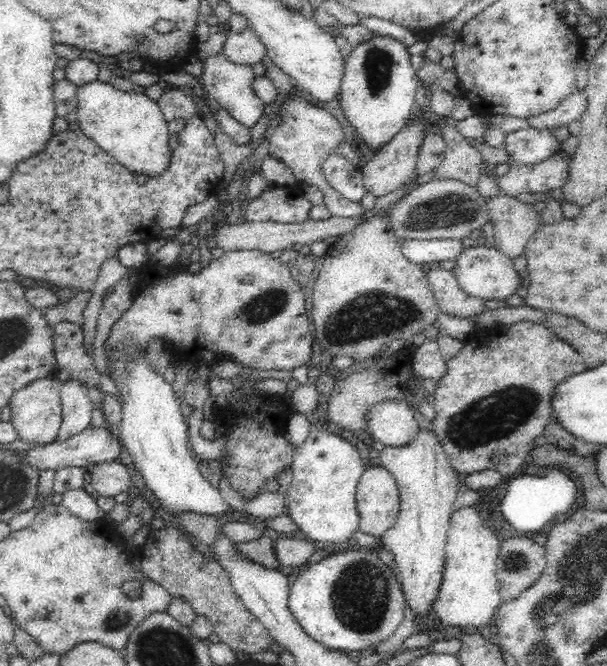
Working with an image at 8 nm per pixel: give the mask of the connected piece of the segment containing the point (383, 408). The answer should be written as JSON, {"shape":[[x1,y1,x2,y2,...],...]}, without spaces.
{"shape":[[380,401,367,410,365,417,369,442,375,441,384,447,400,448,412,444,420,428,414,410,404,401]]}

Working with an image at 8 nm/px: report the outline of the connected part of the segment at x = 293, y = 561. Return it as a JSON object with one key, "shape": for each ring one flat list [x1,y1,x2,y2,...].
{"shape":[[273,535,274,552,280,565,300,568,304,566,307,559,314,555,318,545,304,538,289,539]]}

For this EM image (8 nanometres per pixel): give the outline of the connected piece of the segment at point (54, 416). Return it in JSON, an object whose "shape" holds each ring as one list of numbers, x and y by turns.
{"shape":[[53,375,29,382,12,393,9,403,10,423,18,433,18,439,32,445,46,445,57,440,62,425,61,385]]}

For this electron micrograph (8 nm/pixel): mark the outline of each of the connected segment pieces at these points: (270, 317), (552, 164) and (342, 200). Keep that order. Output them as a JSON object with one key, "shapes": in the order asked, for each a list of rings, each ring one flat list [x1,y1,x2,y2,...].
{"shapes":[[[235,250,224,251,219,259,212,259,206,268,200,269,198,274,178,273,174,274,174,270,164,265,158,264,154,260,148,260,140,266,140,278,136,288,131,295,131,306,129,306,119,320,116,320,110,328,110,333,106,341,107,350,112,350,116,346,123,348,123,356,134,356,136,352,141,352,141,356,146,356,146,348,150,344,152,338,160,338,163,340,164,347,177,361,186,361,193,363,198,367,202,362,206,364,216,363,220,359,229,359,241,362,248,368,260,368,262,370,290,370,297,366,307,364,311,357,311,346,314,342,314,334,312,333,312,324,310,313,305,307,305,298,298,281,292,277,288,267,280,262,279,259,270,257,270,253,261,250]],[[558,151,538,164,513,165,503,176,496,176,501,194,514,197,517,194,534,194,562,188,568,182,571,156]],[[298,91,279,107,282,123,277,126,269,139,269,156,281,160,295,176,296,182,317,186,323,194,323,204,338,218,354,218,365,214,359,203,342,196,328,184,322,173,322,162,328,154,336,153,338,144,344,142,344,130,340,122,326,109,317,107,304,93]]]}

